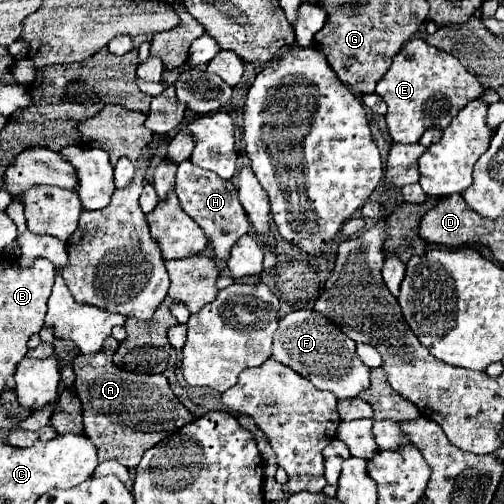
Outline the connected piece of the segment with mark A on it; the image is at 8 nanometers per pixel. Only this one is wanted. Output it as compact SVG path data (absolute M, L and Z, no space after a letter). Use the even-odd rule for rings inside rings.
M112 336L104 342L102 350L96 354L78 354L74 358L74 372L76 372L76 392L78 398L84 406L84 420L86 420L86 436L92 440L92 444L96 446L98 462L104 460L118 460L128 468L136 468L140 458L144 456L144 452L152 446L156 446L158 442L162 442L166 438L166 434L178 432L182 426L190 424L196 420L194 414L190 414L184 404L174 396L174 392L168 386L168 380L164 374L132 374L132 372L124 372L120 370L114 362L112 356L118 350L118 340L114 340Z

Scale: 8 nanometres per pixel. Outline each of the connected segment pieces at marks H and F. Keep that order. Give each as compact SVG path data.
M186 160L178 166L176 196L180 200L182 210L188 216L192 216L192 220L198 222L198 226L204 230L214 254L220 260L226 260L230 254L230 248L236 244L236 240L249 233L251 229L246 212L238 202L238 192L234 188L234 184L230 180L222 180L218 174L212 174L210 170L194 166L190 160Z
M296 310L278 320L272 358L308 378L318 390L334 392L340 400L354 398L370 386L370 368L360 362L356 342L340 334L340 328L324 320L324 316L316 310Z

